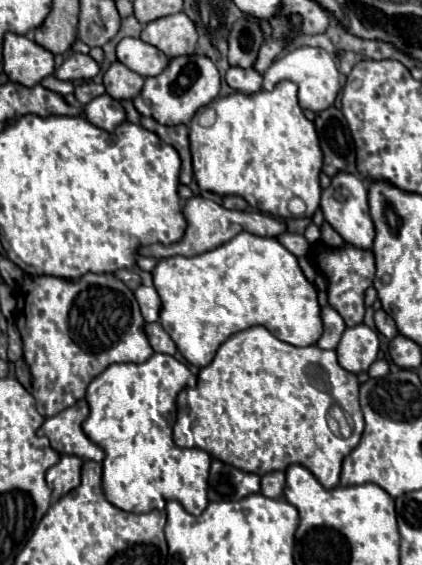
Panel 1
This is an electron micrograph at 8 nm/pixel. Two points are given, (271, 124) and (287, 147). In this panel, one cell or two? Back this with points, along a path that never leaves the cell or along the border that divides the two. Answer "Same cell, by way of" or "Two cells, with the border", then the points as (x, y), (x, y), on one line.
Same cell, by way of (279, 139), (287, 145)

